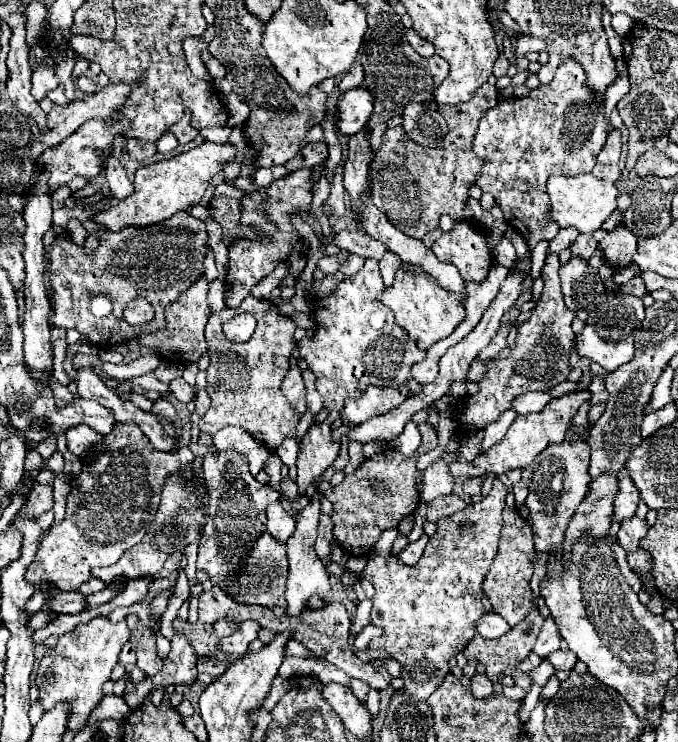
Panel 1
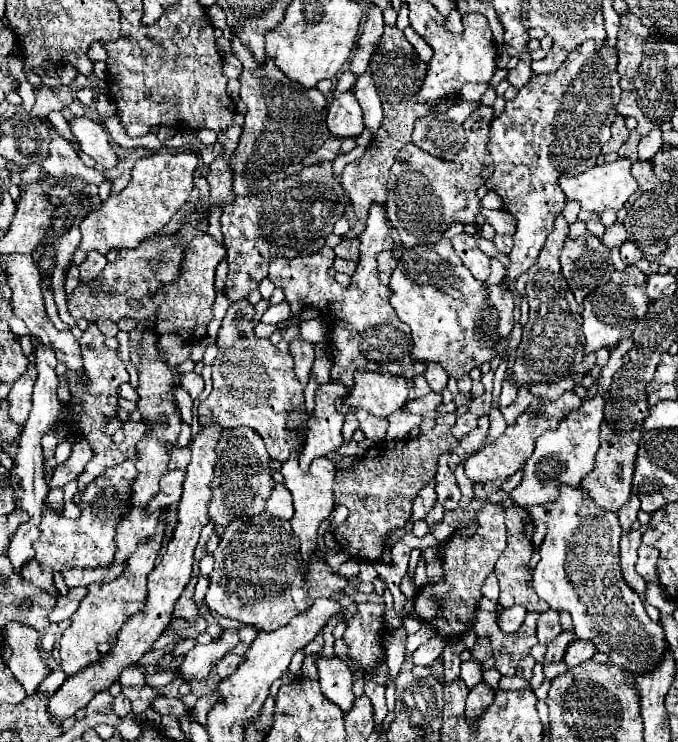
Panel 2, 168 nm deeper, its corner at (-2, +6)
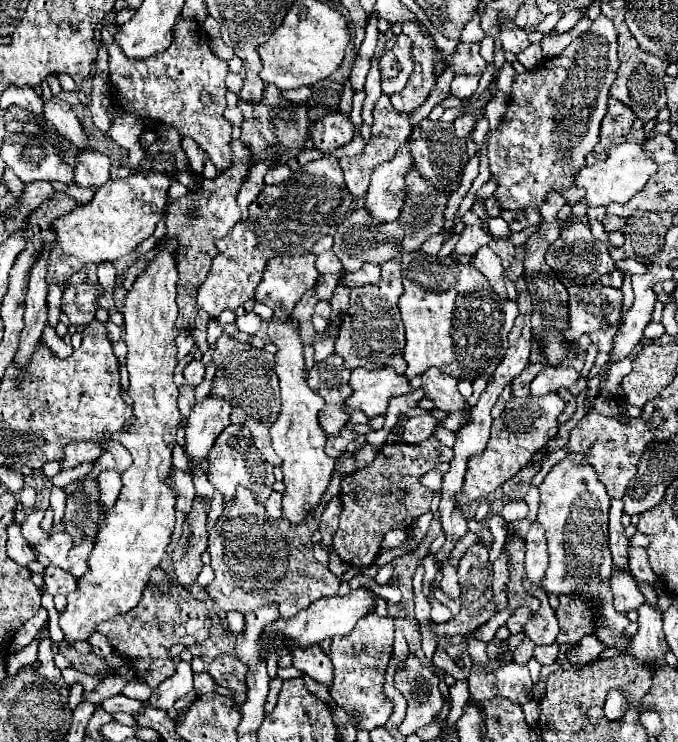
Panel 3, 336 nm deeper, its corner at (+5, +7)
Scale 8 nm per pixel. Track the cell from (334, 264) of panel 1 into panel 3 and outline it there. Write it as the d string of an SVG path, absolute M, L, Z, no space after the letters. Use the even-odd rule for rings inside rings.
M366 209L354 211L336 231L334 235L334 247L332 251L336 257L344 263L346 271L356 271L360 265L366 263L384 263L388 259L394 259L398 253L398 239L402 237L402 229L398 223L376 223L372 217L366 215Z

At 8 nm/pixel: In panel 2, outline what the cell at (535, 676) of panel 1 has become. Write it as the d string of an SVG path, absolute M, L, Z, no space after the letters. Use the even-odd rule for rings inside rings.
M573 628L569 630L563 630L549 646L547 646L547 656L545 656L545 662L557 662L557 660L563 660L565 656L565 650L567 646L575 640L575 632Z

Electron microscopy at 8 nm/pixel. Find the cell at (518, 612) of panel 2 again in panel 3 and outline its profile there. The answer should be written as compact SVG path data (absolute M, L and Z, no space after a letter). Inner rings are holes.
M518 607L518 609L514 609L512 615L510 615L510 619L506 621L508 631L510 631L510 633L520 633L522 627L524 627L524 623L530 619L530 615L532 615L532 613L530 613L528 607Z

